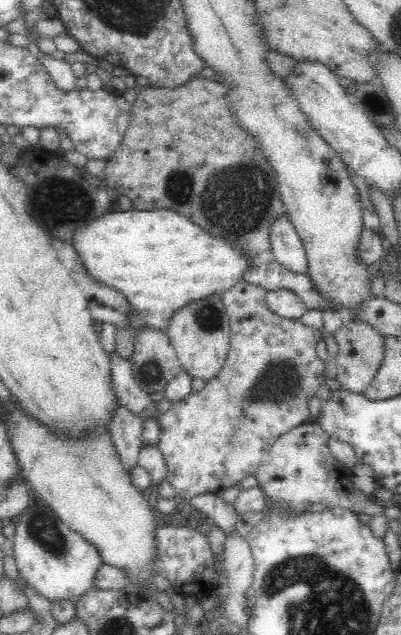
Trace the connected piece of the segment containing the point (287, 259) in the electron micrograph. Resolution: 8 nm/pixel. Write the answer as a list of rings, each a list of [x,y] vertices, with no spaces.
[[[279,217],[269,226],[269,243],[270,251],[281,265],[295,273],[305,274],[307,271],[305,250],[301,246],[299,234],[285,217]]]

